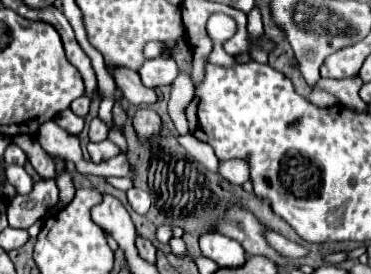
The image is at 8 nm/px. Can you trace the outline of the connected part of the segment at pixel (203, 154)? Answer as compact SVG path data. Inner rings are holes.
M189 133L189 135L183 135L183 137L179 139L179 143L187 149L187 153L189 153L191 157L195 157L197 161L201 161L207 169L217 171L217 157L215 157L211 145L199 141L199 139L193 137L191 133Z

